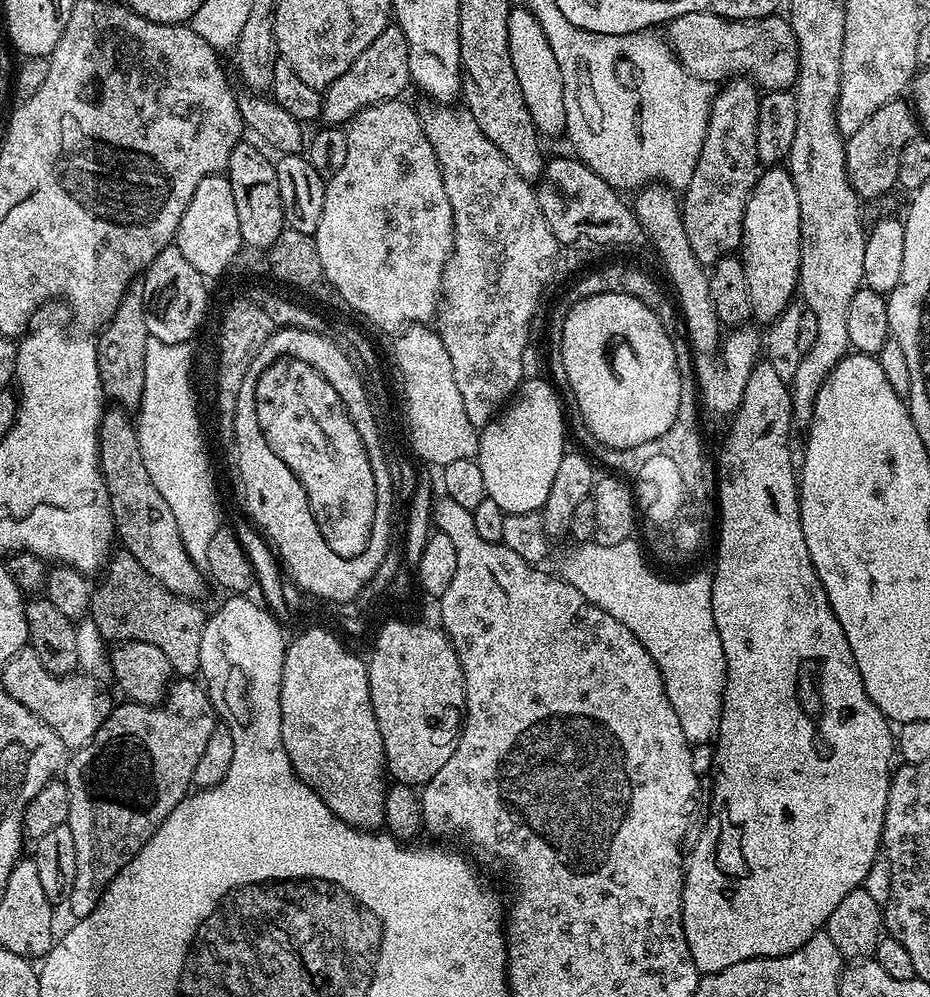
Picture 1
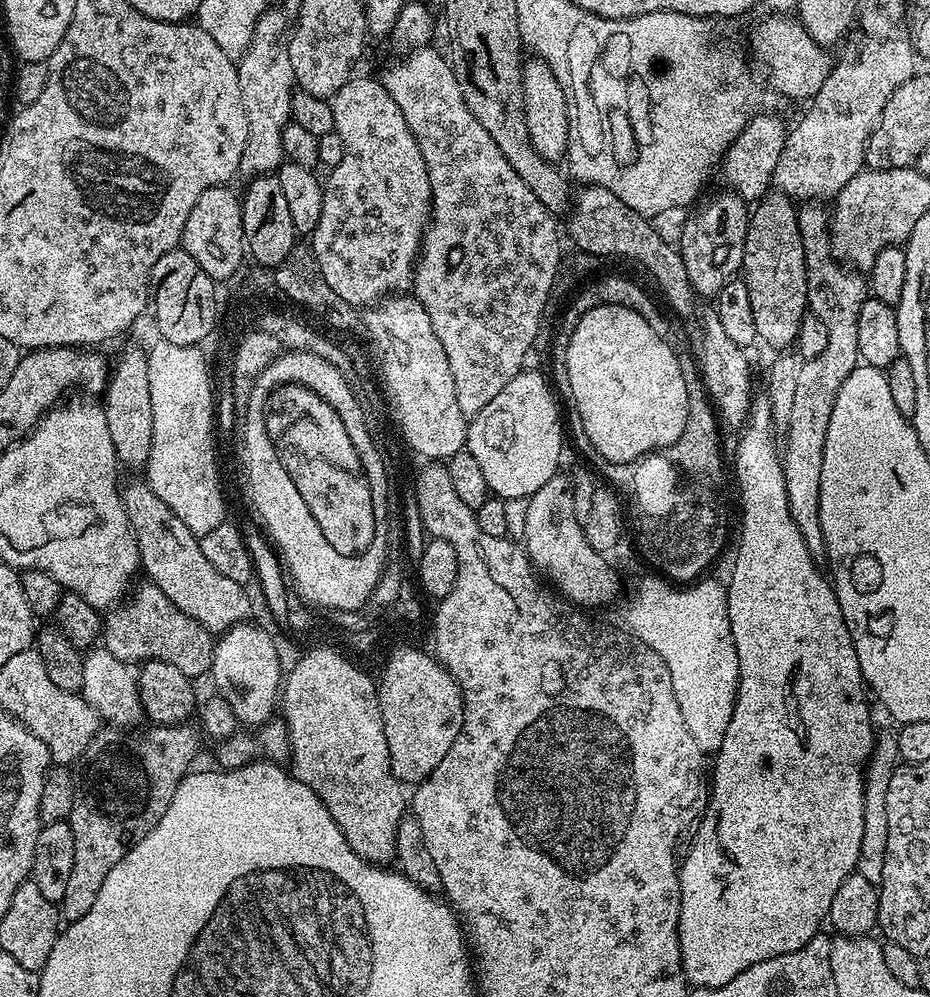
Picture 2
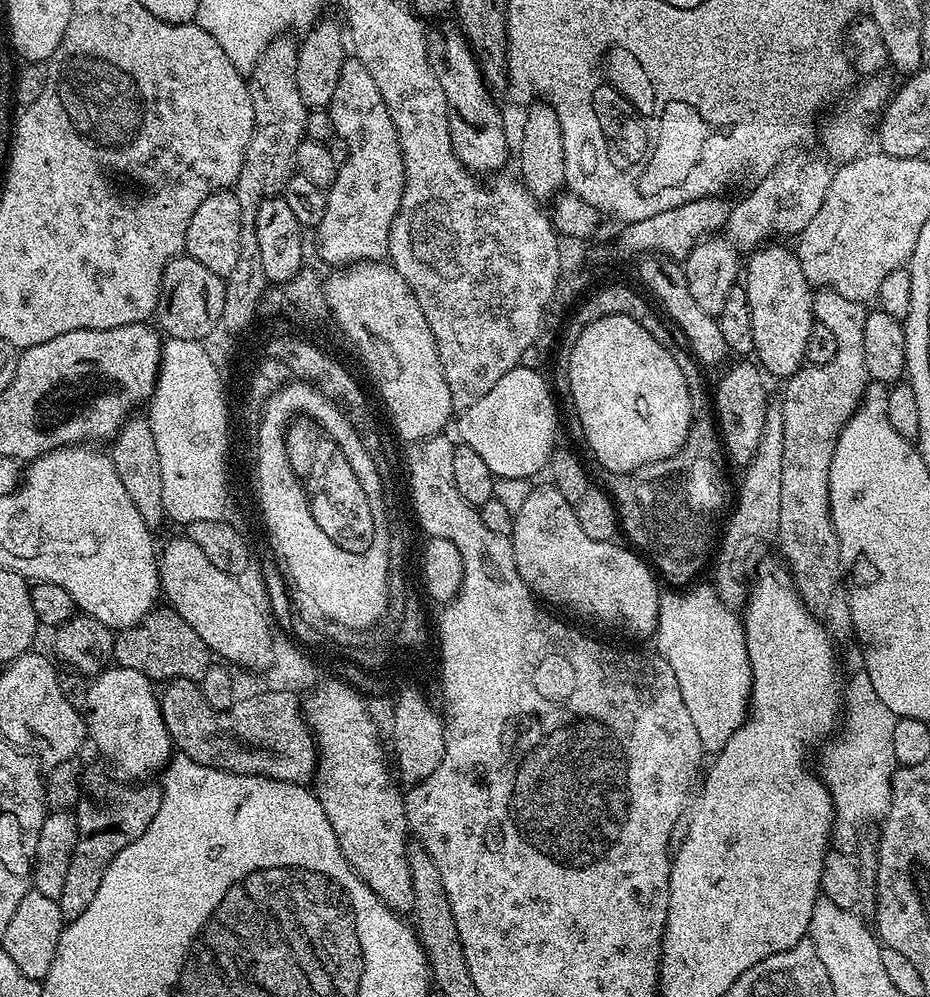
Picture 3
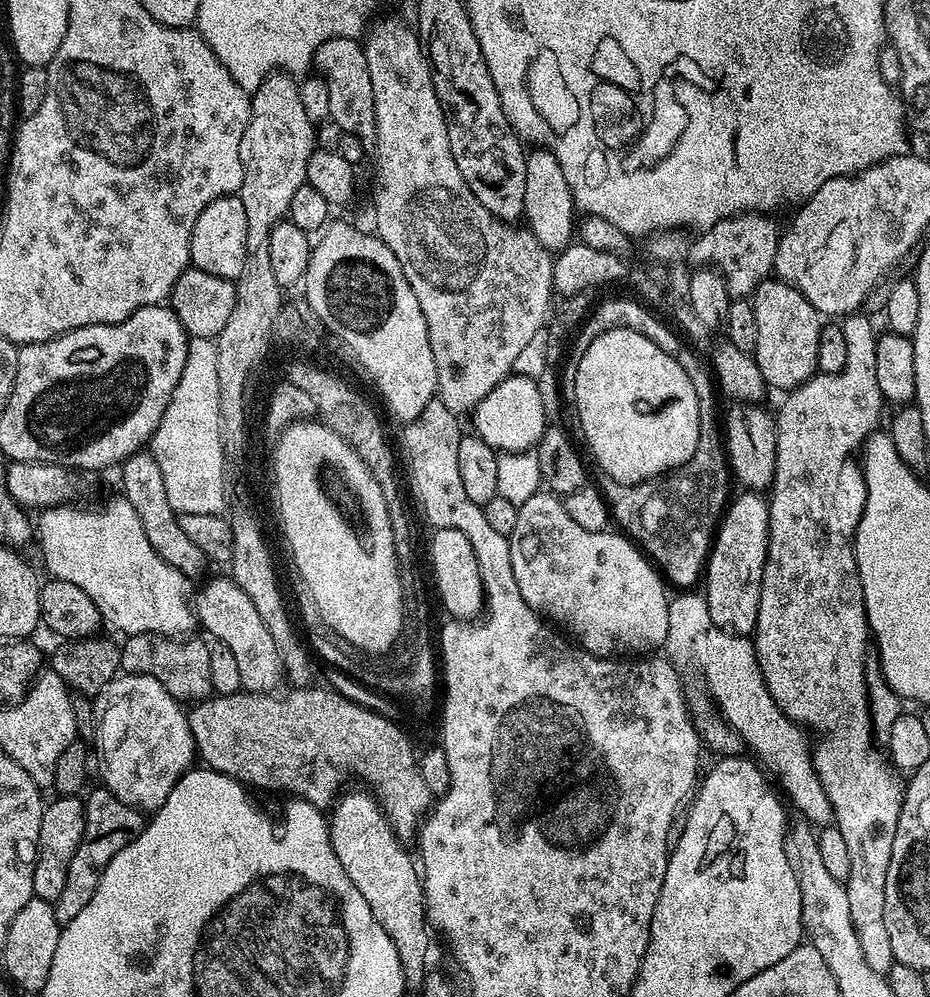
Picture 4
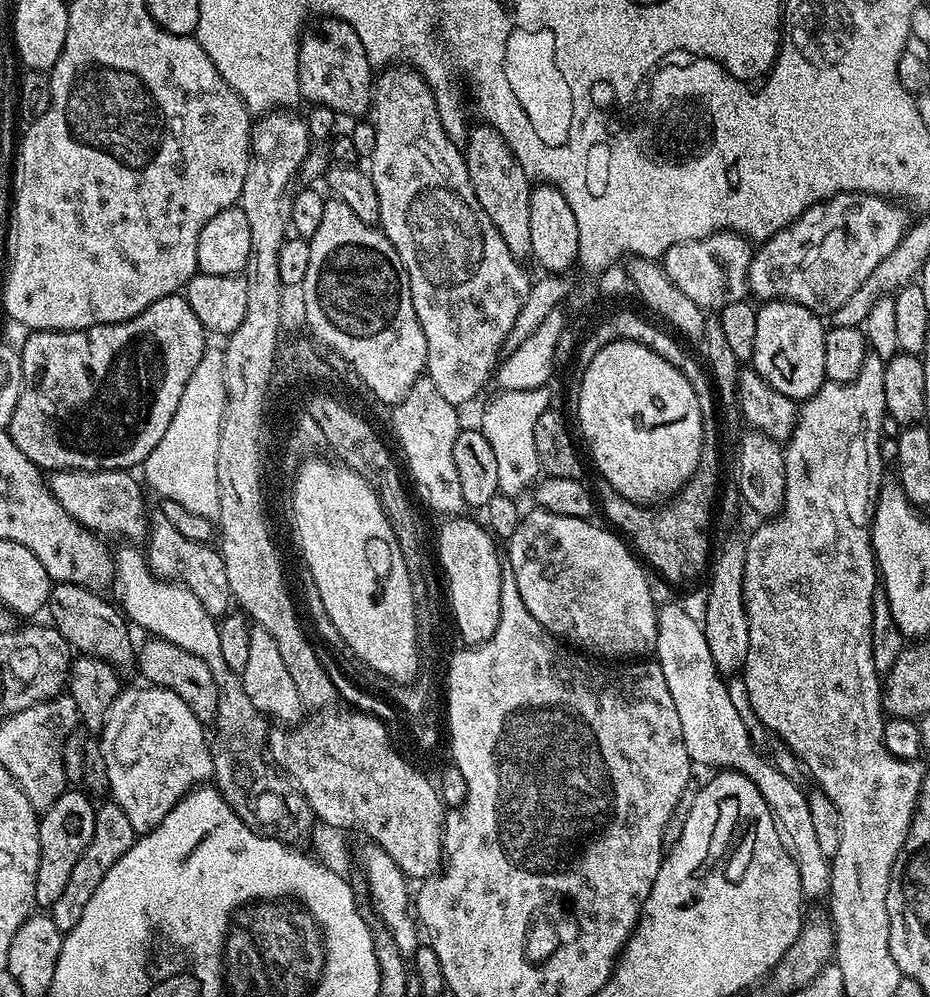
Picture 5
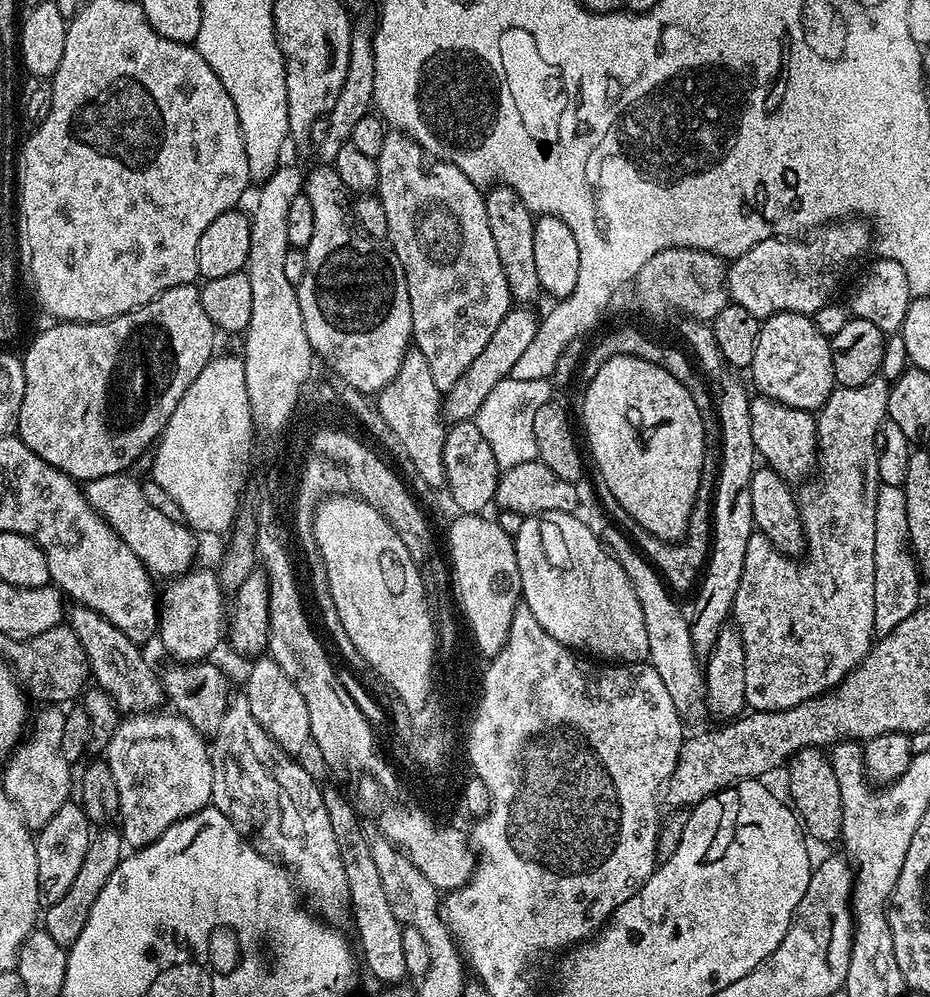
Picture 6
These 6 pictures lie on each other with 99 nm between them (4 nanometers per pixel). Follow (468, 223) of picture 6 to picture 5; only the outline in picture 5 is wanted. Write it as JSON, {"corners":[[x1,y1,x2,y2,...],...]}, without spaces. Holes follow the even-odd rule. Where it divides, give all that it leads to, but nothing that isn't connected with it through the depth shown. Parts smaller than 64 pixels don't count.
{"corners":[[389,66,379,73,374,80,374,91,370,105,370,116,376,127,375,147,370,159,370,175,374,182,374,190,378,190,378,210,380,211,380,223,378,228,385,238,393,244,401,259,402,266,408,272,410,284,410,297,413,299,414,312,418,322,422,326,422,334,426,334,426,374,438,386,442,398,446,402,463,406,468,404,484,388,484,383,493,379,498,367,498,361,502,356,504,340,510,334,514,326,514,318,518,318,518,312,522,310,522,304,526,302,526,296,530,287,530,275,524,269,525,265,510,254,506,242,502,242,502,234,494,230,494,222,486,218,486,210,482,210,478,198,474,194,474,186,470,186,470,174,466,170,464,153,457,143,450,139,442,126,442,118,438,114,436,99,432,93,432,87,420,77,419,72,411,66]]}

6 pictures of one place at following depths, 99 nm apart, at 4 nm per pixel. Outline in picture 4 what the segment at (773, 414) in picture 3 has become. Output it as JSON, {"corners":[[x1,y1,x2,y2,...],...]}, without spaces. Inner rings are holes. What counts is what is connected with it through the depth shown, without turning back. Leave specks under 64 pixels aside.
{"corners":[[744,490,727,505,717,527,702,576,702,595,714,626,740,636,755,633,762,570,768,557,768,500,759,491]]}

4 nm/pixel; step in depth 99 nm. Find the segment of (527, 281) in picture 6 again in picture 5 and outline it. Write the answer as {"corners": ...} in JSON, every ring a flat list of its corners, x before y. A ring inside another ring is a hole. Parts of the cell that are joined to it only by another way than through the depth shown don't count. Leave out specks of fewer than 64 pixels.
{"corners":[[483,122,477,123,477,125,477,128,473,127,469,131,466,143,462,148,466,170,470,174,470,186,474,186,474,194,478,198,479,204,482,205,482,210,486,210,486,218,490,218,490,222,494,222,494,230,498,230,498,234,502,234,502,242,506,242,510,254,514,254,516,260,527,261,532,254,530,246,530,194,533,185,530,183,528,175,522,170,522,166,516,161,516,156,510,150,510,146,506,146,502,134,498,134,498,130,494,130]]}

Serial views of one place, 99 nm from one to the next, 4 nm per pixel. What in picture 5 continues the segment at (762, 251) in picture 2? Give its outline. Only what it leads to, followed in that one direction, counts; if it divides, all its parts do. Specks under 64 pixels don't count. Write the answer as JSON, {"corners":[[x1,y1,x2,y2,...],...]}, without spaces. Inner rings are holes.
{"corners":[[770,300,757,307,758,335,754,337,754,354,750,364,774,390,792,400,809,400,821,386,824,378,824,333,826,324,815,312,789,300]]}

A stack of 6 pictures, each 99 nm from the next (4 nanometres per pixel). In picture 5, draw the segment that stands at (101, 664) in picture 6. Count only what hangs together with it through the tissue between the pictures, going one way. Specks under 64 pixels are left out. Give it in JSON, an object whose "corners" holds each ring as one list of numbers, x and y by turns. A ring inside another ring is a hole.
{"corners":[[53,583,48,596,46,613,51,627,56,628,66,638,68,645,81,656,93,656,105,660,117,670,132,668,136,663,137,645,132,645,132,636,128,633,129,621,115,603,103,600,99,591,83,588,77,584]]}

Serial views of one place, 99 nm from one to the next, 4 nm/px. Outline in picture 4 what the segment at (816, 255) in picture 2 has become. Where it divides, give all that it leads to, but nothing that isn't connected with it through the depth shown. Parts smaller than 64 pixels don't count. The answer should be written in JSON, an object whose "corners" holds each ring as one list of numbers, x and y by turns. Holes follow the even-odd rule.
{"corners":[[853,314,843,317,840,329,846,338,846,366,838,370,838,374,826,374,820,372,811,376,804,384,791,389,788,396,780,404,780,413,775,413,776,422,776,469,772,479,770,499,768,500,768,557,762,570,762,590,758,602,758,622,754,633,756,646,756,657,762,678,770,690,776,705,783,710,793,724,799,724,805,729,814,731,820,735,820,745,815,745,812,754,812,765,826,790,826,798,830,798,834,826,842,834,846,841,846,847,850,854,850,874,843,881,846,890,846,899,850,901,850,922,854,922,854,934,858,934,858,946,862,946,862,958,870,962,870,966,876,972,886,974,891,970,894,963,892,951,890,950,890,934,886,931,886,870,890,870,890,854,894,846,894,830,898,830,898,814,902,810,904,801,905,781,901,773,893,768,891,763,882,755,874,745,874,733,872,730,872,716,868,712,868,687,866,686,866,658,870,655,870,633,868,630,868,619,866,618,866,606,862,598,862,582,858,578,858,566,856,565,856,550,854,541,856,539,856,527,862,518,862,510,866,506,866,482,859,463,852,461,852,455,857,455,858,449,864,441,877,431,880,420,880,411,886,408,886,401,878,390,878,377,876,375,876,338,878,328,872,325,873,317,868,314]]}

